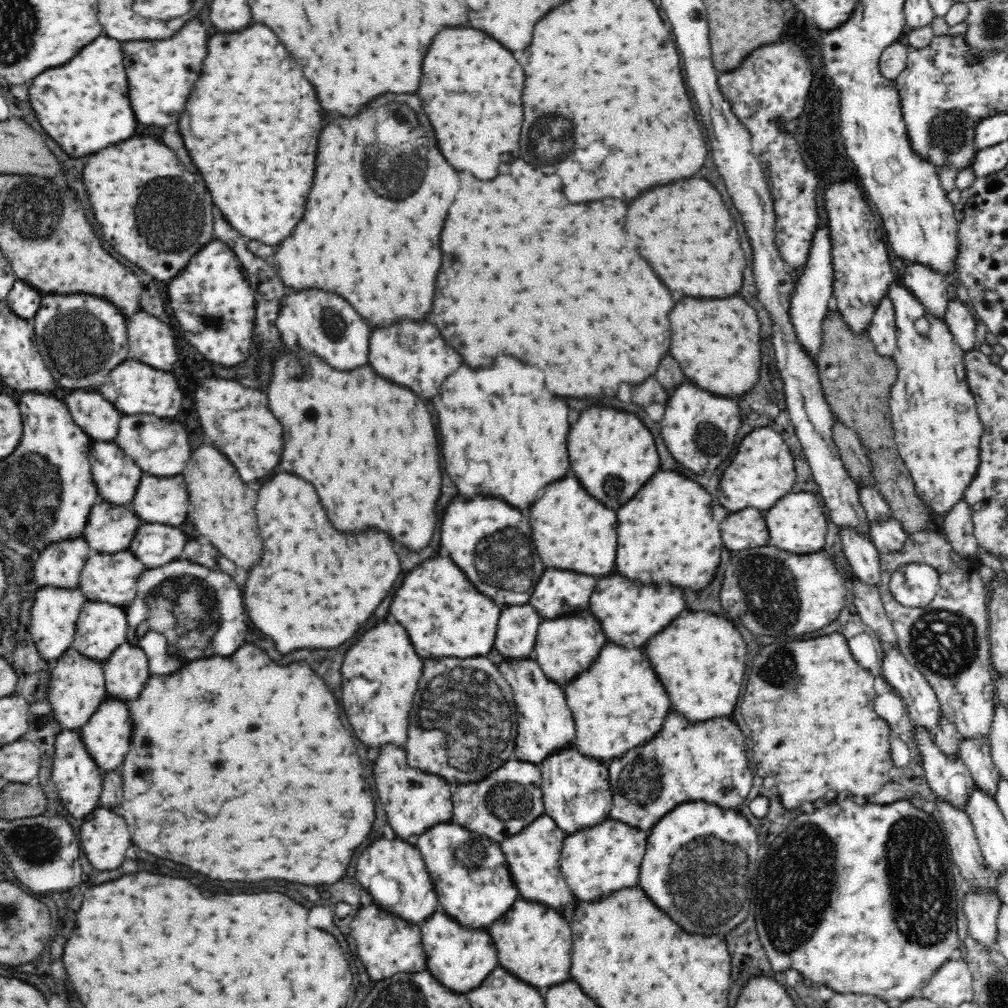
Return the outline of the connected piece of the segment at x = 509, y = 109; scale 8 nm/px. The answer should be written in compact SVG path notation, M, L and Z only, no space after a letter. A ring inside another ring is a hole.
M444 28L436 34L424 64L418 96L422 98L424 112L434 128L434 136L442 156L458 172L472 172L480 180L492 180L498 176L498 168L504 162L518 158L518 140L522 126L522 90L524 70L516 58L504 50L496 40L474 28Z

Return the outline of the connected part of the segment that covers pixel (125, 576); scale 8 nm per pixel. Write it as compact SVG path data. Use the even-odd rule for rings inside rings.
M130 550L120 551L118 554L92 552L84 565L79 589L87 601L108 602L125 609L136 599L139 578L146 569Z

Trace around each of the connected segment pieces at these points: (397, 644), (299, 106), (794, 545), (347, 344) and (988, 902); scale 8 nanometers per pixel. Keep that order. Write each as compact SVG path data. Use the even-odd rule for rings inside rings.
M376 624L344 656L342 676L342 706L358 738L372 748L384 744L404 746L407 740L408 712L418 690L418 680L422 676L422 658L418 658L416 650L412 648L406 630L400 624ZM352 678L366 678L370 682L376 680L380 688L368 700L360 702L350 684Z
M252 24L250 28L246 28L244 32L238 34L218 34L214 38L208 40L208 56L202 64L202 74L200 80L196 82L196 86L192 88L192 94L188 98L184 116L178 122L186 150L194 162L194 166L200 170L202 180L206 182L214 204L220 208L222 216L230 222L230 226L234 230L238 230L242 236L250 238L250 240L260 240L264 244L280 244L284 238L288 238L292 234L292 230L296 228L296 224L302 220L304 210L306 210L306 200L308 200L308 192L312 186L312 178L314 178L314 160L316 160L316 146L318 146L318 136L322 132L322 110L316 98L316 92L312 88L312 84L304 78L300 66L296 66L294 58L288 54L288 50L280 44L276 34L267 26L261 24Z
M790 492L786 498L776 502L772 510L766 510L764 516L768 522L768 530L770 530L770 542L768 542L770 546L788 550L794 554L812 554L812 552L824 550L828 520L814 493L796 492L794 494Z
M324 290L292 291L283 298L276 319L276 326L290 352L305 351L320 356L334 370L354 370L368 364L370 326L360 318L360 314L336 294Z
M966 893L964 912L968 920L968 935L984 949L996 948L997 916L1002 905L998 895L992 893Z

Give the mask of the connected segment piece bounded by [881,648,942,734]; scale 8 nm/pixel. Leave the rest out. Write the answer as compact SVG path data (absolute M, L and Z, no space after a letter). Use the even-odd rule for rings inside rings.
M900 649L881 652L885 680L904 701L907 716L916 727L924 727L932 734L937 730L942 712L934 689L918 669L910 665Z

